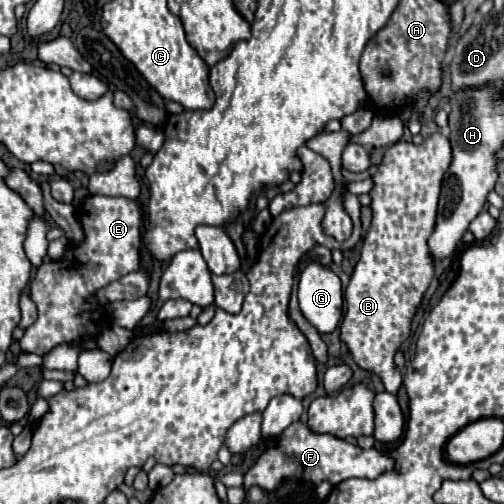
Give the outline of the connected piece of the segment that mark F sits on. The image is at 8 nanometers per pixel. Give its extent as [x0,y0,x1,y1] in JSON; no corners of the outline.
[244,421,394,491]

